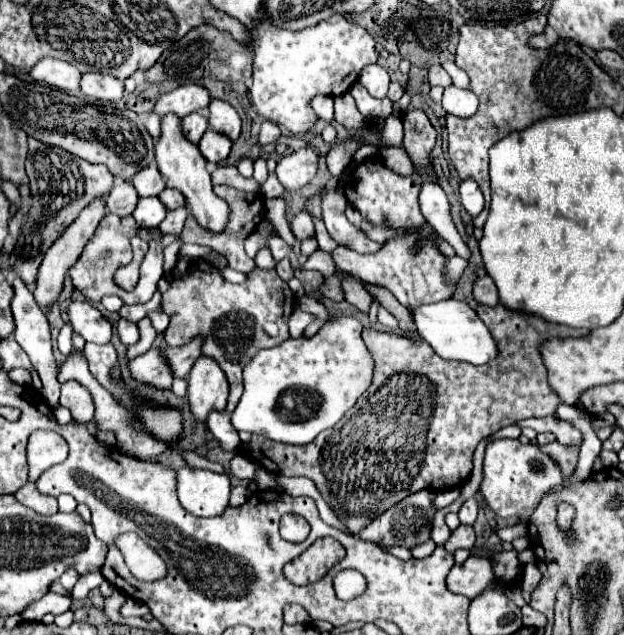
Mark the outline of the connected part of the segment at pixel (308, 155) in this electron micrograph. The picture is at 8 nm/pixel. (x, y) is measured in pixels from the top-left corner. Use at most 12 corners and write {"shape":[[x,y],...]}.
{"shape":[[309,145],[285,155],[275,173],[289,191],[315,177],[319,153]]}

